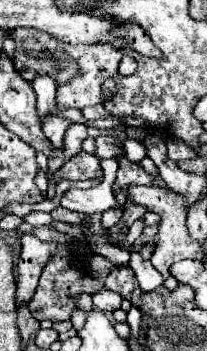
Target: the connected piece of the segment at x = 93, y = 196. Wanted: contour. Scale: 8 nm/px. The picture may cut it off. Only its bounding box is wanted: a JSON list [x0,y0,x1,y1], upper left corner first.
[60,158,118,214]

